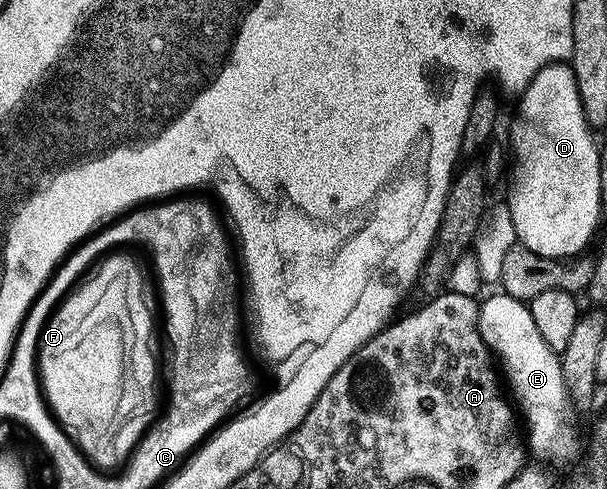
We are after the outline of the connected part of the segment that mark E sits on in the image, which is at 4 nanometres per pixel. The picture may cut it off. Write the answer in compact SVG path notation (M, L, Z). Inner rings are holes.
M505 293L490 296L479 306L478 328L482 340L499 359L509 390L523 417L529 450L544 459L570 459L580 443L572 431L569 391L559 354L544 341L529 306ZM506 373L506 375L505 375ZM522 409L522 411L521 411Z

